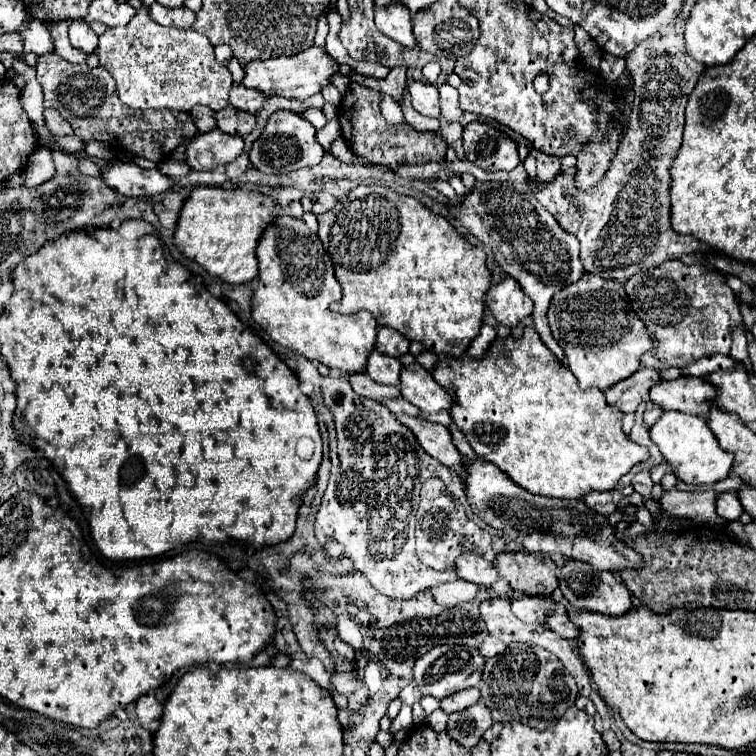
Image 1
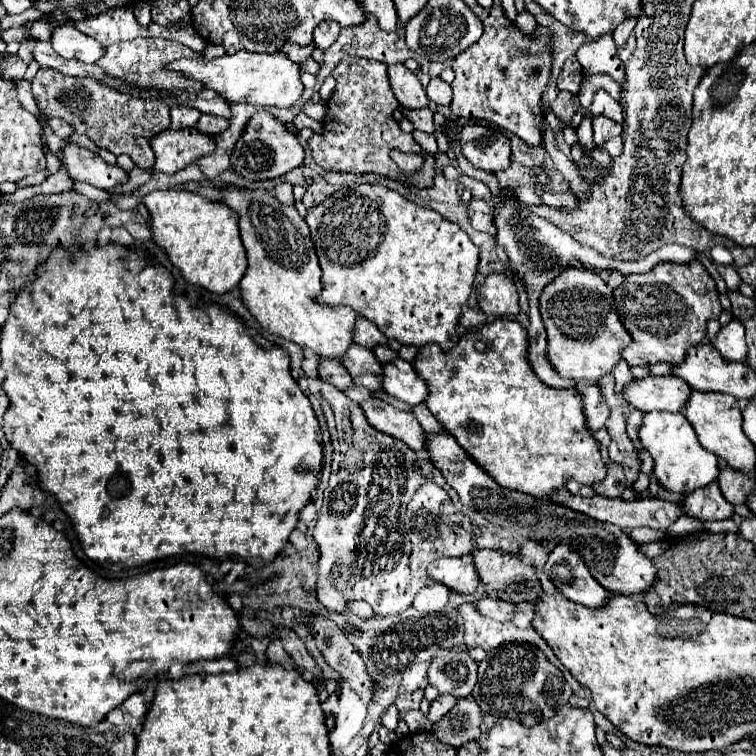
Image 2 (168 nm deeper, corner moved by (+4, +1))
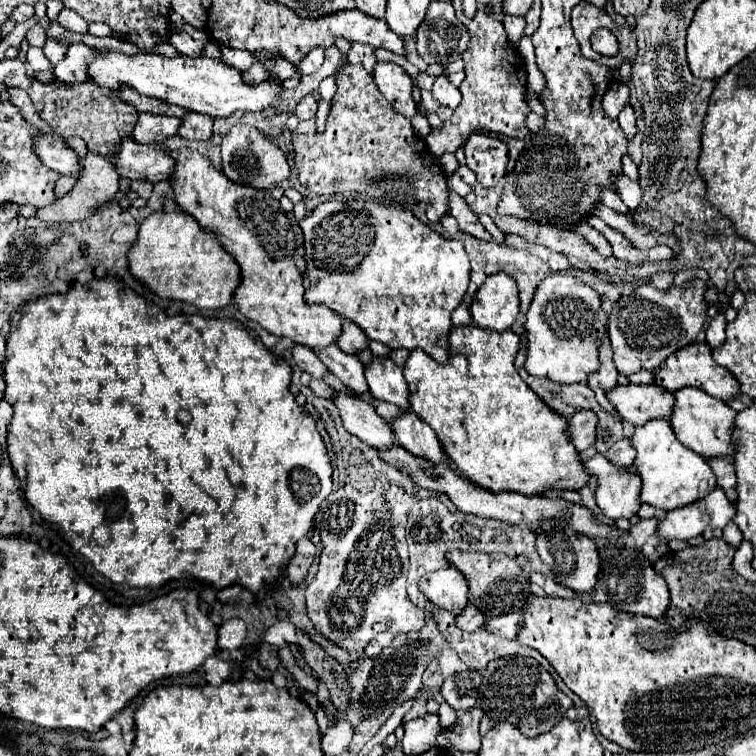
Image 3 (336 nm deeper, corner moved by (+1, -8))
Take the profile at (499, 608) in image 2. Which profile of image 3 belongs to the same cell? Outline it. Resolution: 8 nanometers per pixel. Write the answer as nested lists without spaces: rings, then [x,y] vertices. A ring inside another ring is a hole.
[[[466,605],[462,609],[460,615],[456,615],[456,625],[462,629],[462,631],[478,631],[482,629],[482,621],[486,621],[486,615],[478,609],[474,609],[472,605]]]

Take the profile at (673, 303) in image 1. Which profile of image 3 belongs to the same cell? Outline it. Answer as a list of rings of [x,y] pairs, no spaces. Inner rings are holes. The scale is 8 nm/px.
[[[692,279],[684,287],[672,285],[668,291],[660,291],[652,285],[640,285],[630,295],[620,297],[614,303],[614,309],[610,313],[610,329],[608,329],[610,345],[612,345],[612,351],[614,351],[612,359],[614,359],[618,373],[620,375],[632,375],[638,369],[656,371],[658,365],[668,355],[672,355],[674,351],[692,343],[696,339],[696,335],[702,331],[702,325],[704,325],[704,319],[706,319],[708,307],[706,307],[706,301],[704,301],[704,291],[706,291],[706,283],[702,279]]]

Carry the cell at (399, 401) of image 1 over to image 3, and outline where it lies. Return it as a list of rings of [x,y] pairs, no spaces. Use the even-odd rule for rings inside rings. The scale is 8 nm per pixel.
[[[312,379],[308,387],[312,389],[312,393],[314,393],[316,397],[324,397],[324,399],[330,399],[332,393],[334,393],[334,389],[332,389],[330,385],[326,385],[322,379]]]

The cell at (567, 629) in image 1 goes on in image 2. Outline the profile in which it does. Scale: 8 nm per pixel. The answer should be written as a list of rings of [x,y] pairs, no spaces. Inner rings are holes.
[[[531,602],[519,604],[519,612],[513,618],[513,624],[519,626],[519,628],[531,628],[531,620],[533,620],[533,614],[535,614],[533,608],[535,608],[535,604],[531,604]]]

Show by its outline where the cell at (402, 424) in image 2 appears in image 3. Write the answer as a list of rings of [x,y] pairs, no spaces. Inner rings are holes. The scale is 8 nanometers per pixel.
[[[334,391],[334,405],[340,411],[344,429],[376,449],[390,449],[394,443],[394,433],[390,425],[374,411],[374,407],[358,397],[352,397],[344,391]]]

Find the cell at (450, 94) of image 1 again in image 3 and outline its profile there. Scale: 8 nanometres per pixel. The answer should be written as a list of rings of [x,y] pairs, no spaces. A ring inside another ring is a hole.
[[[438,77],[434,81],[434,87],[432,87],[432,93],[436,97],[436,101],[442,105],[442,107],[450,107],[450,109],[456,109],[460,105],[460,91],[458,87],[454,87],[448,77]]]

